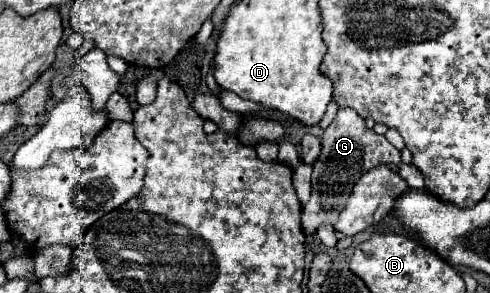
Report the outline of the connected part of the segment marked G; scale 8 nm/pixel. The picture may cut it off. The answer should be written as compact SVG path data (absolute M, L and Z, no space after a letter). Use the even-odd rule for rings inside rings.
M340 109L336 119L322 135L322 153L314 163L312 173L312 197L302 211L302 229L306 235L314 235L322 223L336 223L340 209L348 203L356 181L376 165L400 163L400 151L388 143L384 135L374 133L364 125L364 119L354 109Z

